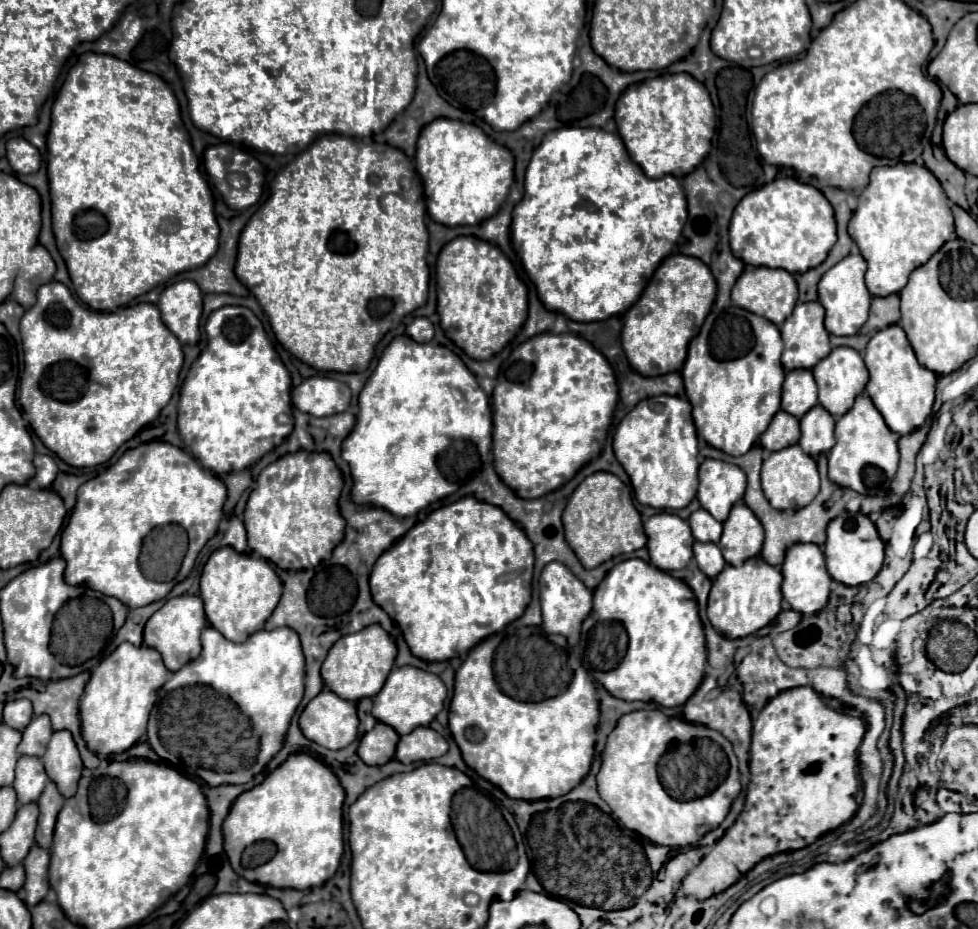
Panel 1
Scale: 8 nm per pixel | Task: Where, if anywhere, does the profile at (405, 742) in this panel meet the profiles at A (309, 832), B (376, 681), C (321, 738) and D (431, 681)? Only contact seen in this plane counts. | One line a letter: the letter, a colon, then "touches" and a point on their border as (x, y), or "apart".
A: apart
B: apart
C: apart
D: touches (414, 729)

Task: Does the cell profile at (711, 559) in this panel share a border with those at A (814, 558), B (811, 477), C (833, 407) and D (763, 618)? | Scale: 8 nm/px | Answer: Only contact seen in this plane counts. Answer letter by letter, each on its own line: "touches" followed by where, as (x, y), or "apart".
A: apart
B: apart
C: apart
D: touches (720, 572)

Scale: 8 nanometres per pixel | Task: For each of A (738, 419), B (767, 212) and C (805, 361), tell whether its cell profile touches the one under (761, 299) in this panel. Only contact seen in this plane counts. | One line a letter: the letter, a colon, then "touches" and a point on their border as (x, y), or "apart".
A: touches (754, 313)
B: touches (771, 267)
C: touches (790, 314)

